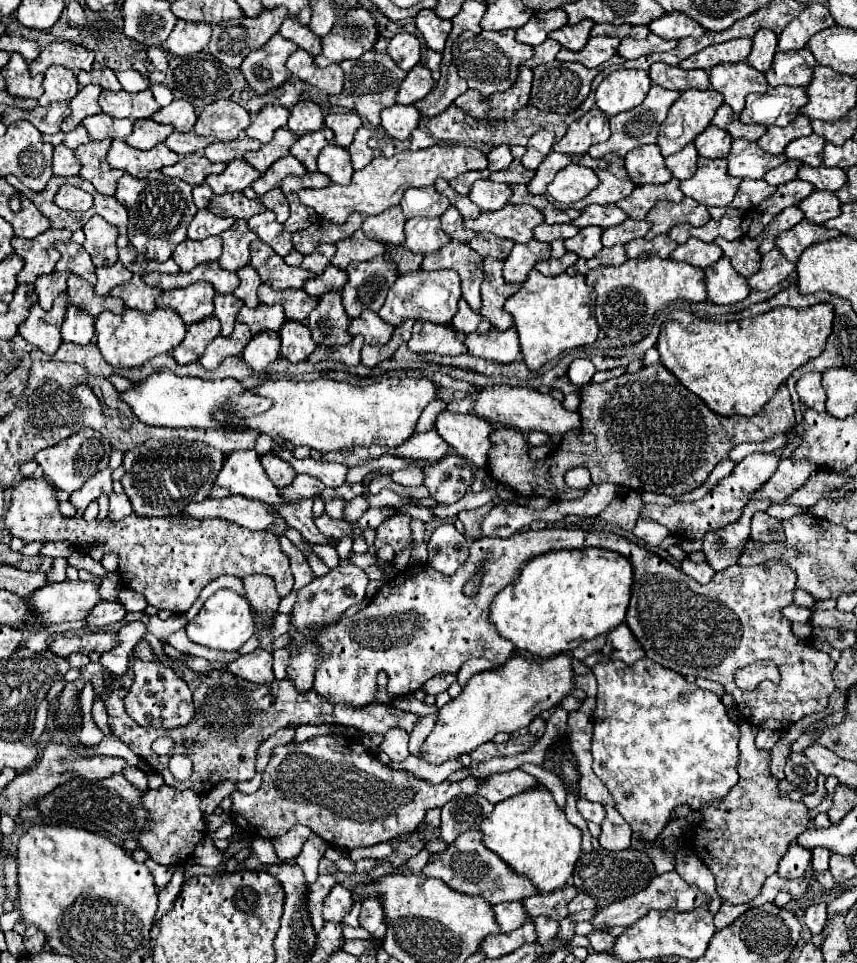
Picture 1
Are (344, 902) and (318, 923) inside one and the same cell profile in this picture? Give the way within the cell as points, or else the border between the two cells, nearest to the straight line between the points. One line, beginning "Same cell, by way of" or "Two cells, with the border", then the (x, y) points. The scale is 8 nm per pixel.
Two cells, with the border (325, 921), (322, 912), (323, 903), (324, 900), (328, 897), (330, 890), (332, 890), (332, 888), (337, 884)

